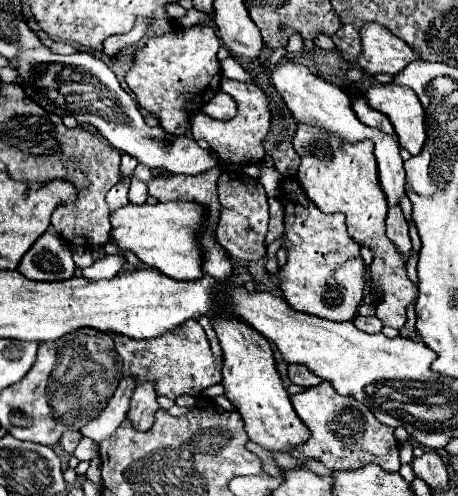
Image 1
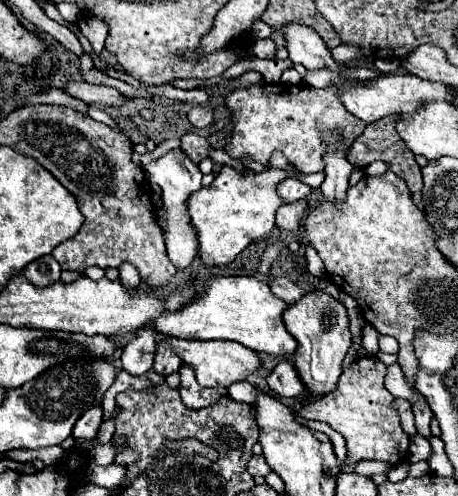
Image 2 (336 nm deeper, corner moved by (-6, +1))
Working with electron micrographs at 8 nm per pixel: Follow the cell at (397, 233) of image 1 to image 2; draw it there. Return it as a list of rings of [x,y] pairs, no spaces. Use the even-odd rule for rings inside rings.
[[[389,115],[389,117],[383,117],[383,119],[379,119],[379,121],[369,123],[369,125],[365,127],[365,131],[355,139],[353,147],[351,147],[349,153],[347,153],[347,159],[349,159],[349,163],[351,163],[355,169],[365,169],[365,167],[371,165],[373,161],[385,161],[385,163],[389,165],[389,171],[393,171],[395,175],[399,175],[399,177],[407,183],[407,187],[409,187],[409,191],[411,191],[411,195],[413,195],[413,203],[415,203],[417,207],[423,207],[423,201],[421,201],[421,189],[423,189],[421,167],[417,165],[415,155],[405,147],[403,139],[397,135],[397,129],[395,129],[397,119],[399,119],[399,115]]]

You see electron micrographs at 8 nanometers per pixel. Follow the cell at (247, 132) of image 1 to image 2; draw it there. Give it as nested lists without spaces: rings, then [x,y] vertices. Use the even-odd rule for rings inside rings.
[[[261,83],[249,89],[235,89],[227,95],[227,107],[231,111],[231,139],[227,139],[225,151],[239,159],[243,153],[253,161],[267,165],[273,151],[281,151],[301,173],[317,173],[325,169],[323,155],[327,145],[321,137],[323,131],[339,131],[343,135],[343,147],[351,147],[353,141],[363,133],[365,125],[355,115],[347,113],[341,99],[339,87],[315,89],[305,83]]]

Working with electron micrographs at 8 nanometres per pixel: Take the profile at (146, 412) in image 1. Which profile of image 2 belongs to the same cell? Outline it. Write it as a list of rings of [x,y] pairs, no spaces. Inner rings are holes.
[[[161,341],[157,345],[157,351],[155,351],[155,363],[153,363],[153,371],[159,373],[159,375],[169,375],[169,373],[175,373],[179,371],[181,367],[181,359],[179,355],[175,355],[173,347],[165,341]]]

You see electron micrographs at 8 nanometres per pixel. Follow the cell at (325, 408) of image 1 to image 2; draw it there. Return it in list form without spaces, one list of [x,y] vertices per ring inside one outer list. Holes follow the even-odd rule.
[[[359,357],[347,367],[337,383],[335,395],[325,395],[321,399],[305,405],[299,415],[305,419],[315,419],[327,423],[331,429],[339,431],[347,441],[347,461],[341,465],[343,473],[353,471],[353,465],[363,459],[377,459],[387,463],[401,463],[407,459],[409,435],[401,429],[399,415],[393,409],[393,395],[383,387],[385,365],[375,357]]]

